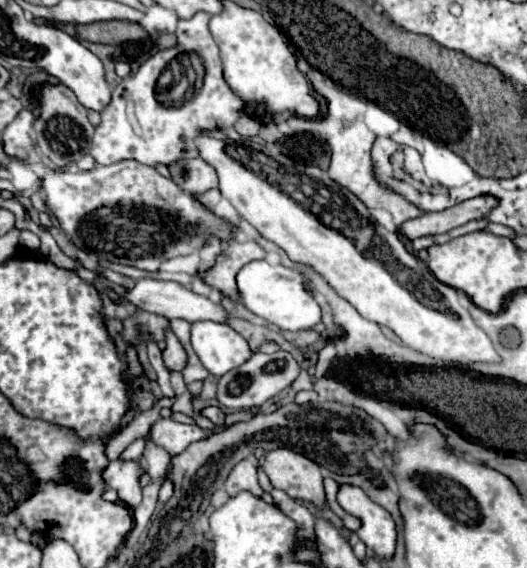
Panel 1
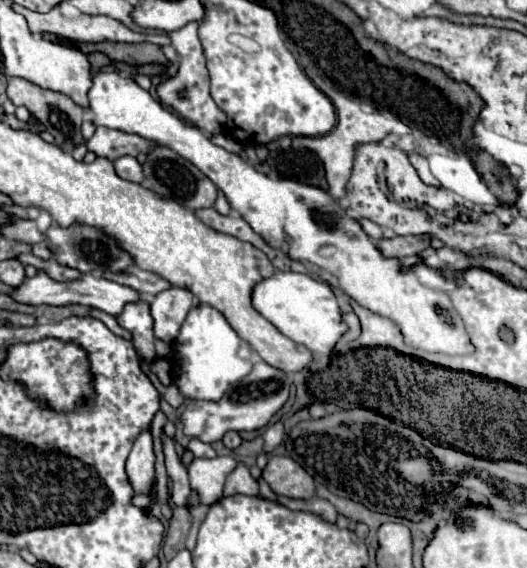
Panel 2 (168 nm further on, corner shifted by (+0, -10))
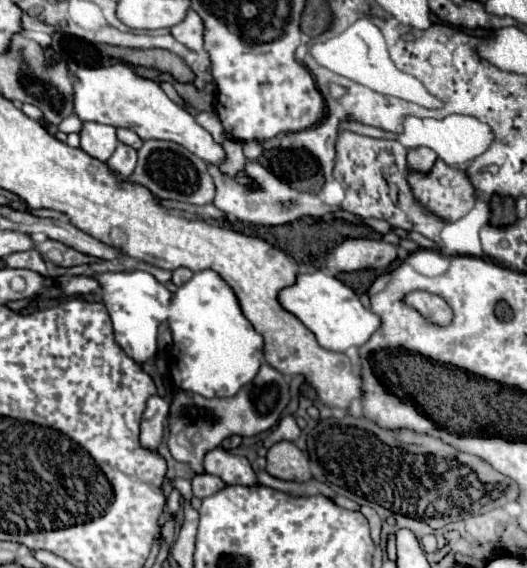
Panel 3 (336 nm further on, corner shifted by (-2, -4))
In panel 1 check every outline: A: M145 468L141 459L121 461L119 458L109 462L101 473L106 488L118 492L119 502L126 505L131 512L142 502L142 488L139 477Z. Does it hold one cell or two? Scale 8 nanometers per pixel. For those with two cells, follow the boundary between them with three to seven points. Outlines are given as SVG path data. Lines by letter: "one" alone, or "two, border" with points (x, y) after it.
A: one

